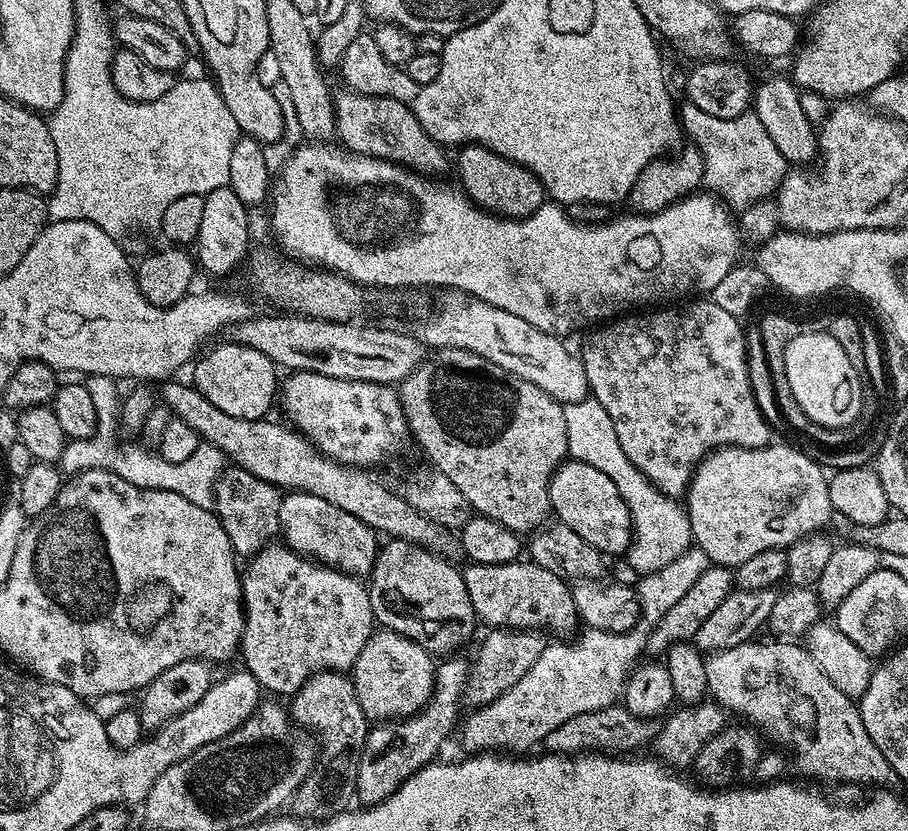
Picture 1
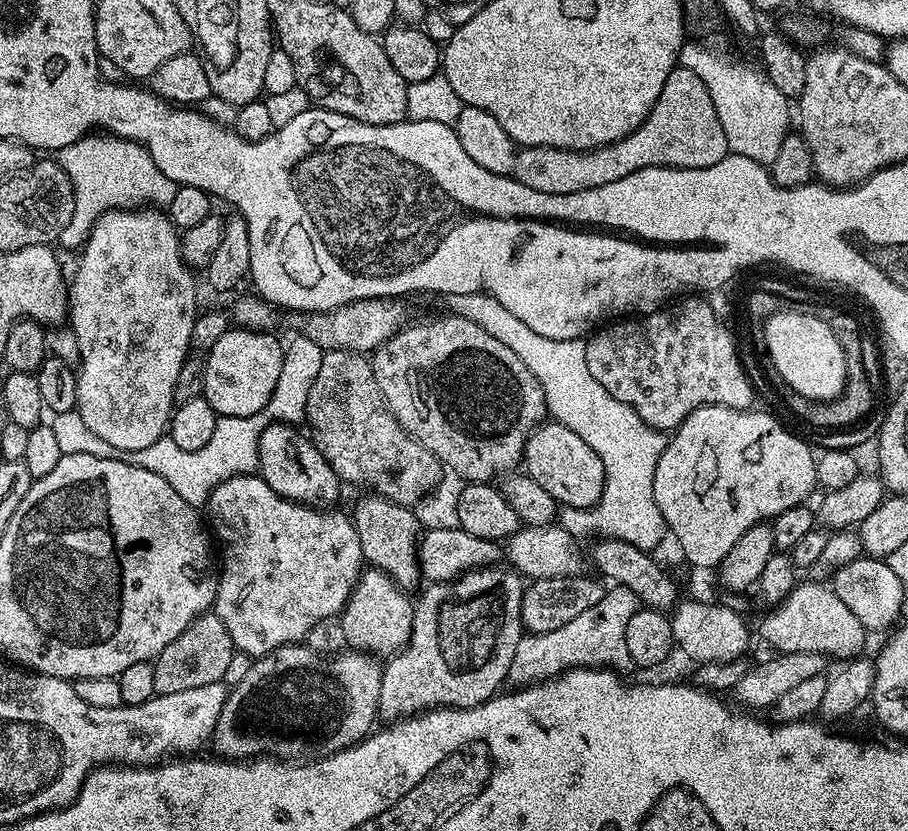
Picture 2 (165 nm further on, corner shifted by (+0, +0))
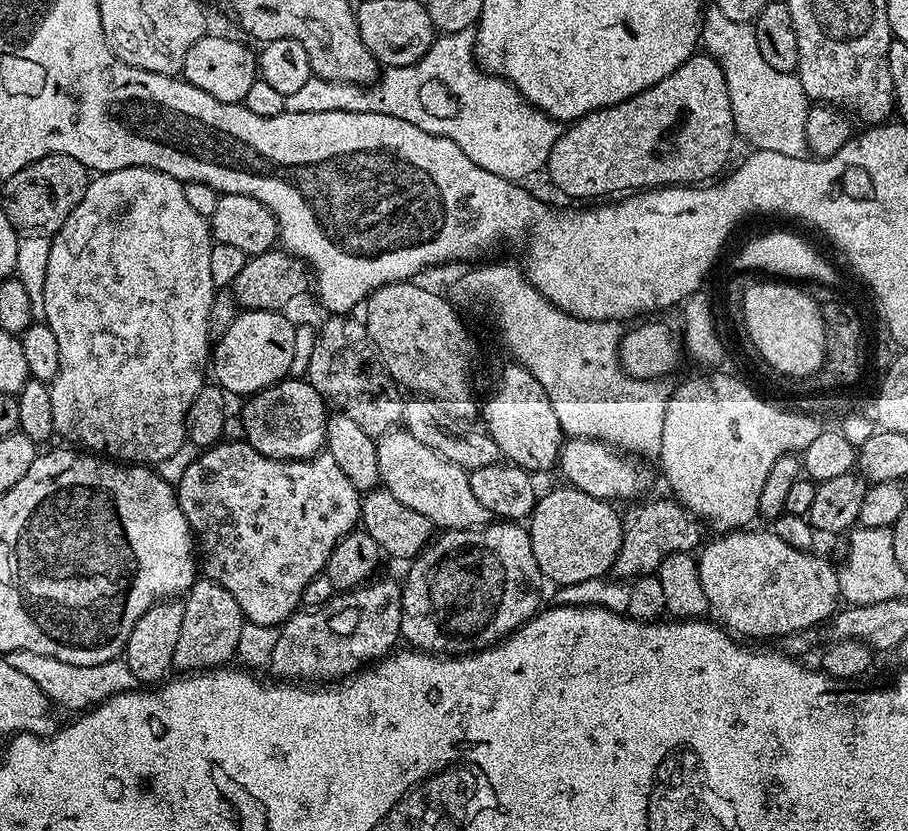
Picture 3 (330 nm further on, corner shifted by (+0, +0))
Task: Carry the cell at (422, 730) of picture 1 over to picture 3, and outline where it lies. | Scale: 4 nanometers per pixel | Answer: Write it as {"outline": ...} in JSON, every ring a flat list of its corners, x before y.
{"outline":[[493,522,485,524,483,528,441,531,407,568,408,577,402,580,400,589,400,635,403,643,408,643,405,645,417,652,445,656,480,652,517,632,542,608,540,595,546,587,546,579,534,558,529,529,520,522]]}

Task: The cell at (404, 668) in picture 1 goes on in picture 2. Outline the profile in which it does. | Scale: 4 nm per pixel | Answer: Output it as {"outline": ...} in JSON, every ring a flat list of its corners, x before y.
{"outline":[[365,569,342,613,345,641,353,649,377,658,391,658,401,652,408,645,414,626,414,604,407,596,409,595,380,569]]}

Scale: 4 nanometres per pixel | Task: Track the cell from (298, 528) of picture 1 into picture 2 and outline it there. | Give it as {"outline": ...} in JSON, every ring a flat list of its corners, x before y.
{"outline":[[277,422,272,424,260,436,260,467,258,474,268,483,270,490,282,494,287,500,307,504,321,510,327,509,329,506,335,505,332,503,339,498,342,481,334,474,330,462,326,462,326,458,322,458,322,454,316,449,315,442,303,431,301,431,302,433,295,432,292,428,295,427,284,422]]}

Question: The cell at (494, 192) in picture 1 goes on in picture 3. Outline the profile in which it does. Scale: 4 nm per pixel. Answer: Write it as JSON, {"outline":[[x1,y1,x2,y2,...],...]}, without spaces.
{"outline":[[693,54,685,64,678,66,678,70,674,70,674,74,642,90,642,94,634,94,634,98,626,98,609,108,599,108,581,120,569,123,550,150,546,173,558,191,573,196,576,202,612,198,633,190,700,186,719,177,729,167,732,143,737,143,737,140,726,78,718,62,707,54]]}

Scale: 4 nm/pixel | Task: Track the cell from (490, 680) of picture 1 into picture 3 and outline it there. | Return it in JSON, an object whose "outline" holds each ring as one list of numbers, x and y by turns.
{"outline":[[652,500,640,508,640,513,632,521,624,524,624,537,617,560,613,562,611,575,615,579,632,582,640,576,659,573,662,562,675,552,695,553,701,547,701,521,679,500]]}

